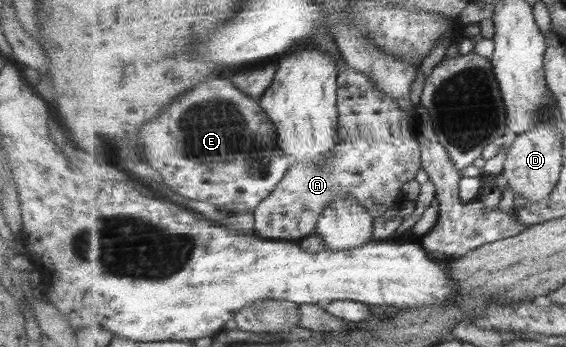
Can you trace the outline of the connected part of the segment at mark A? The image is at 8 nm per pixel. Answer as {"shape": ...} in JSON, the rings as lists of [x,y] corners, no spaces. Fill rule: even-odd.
{"shape":[[[347,67],[345,70],[342,70],[339,74],[338,88],[340,145],[336,146],[336,148],[332,150],[332,158],[330,158],[328,162],[324,162],[324,164],[318,164],[318,162],[293,162],[283,181],[280,182],[278,187],[276,187],[272,194],[270,194],[270,197],[267,197],[262,201],[262,203],[256,208],[256,211],[254,211],[254,230],[256,231],[256,235],[269,240],[299,242],[304,239],[304,237],[316,234],[318,230],[317,226],[319,225],[324,209],[326,209],[330,203],[334,203],[334,199],[336,199],[336,197],[352,197],[352,199],[356,199],[362,207],[366,207],[368,211],[371,212],[373,218],[381,216],[382,213],[386,213],[386,211],[388,211],[390,207],[394,207],[394,205],[400,206],[406,200],[405,195],[402,192],[402,187],[404,187],[408,181],[416,179],[416,173],[418,173],[418,171],[423,167],[423,147],[420,146],[419,139],[416,138],[418,137],[418,134],[414,131],[414,126],[412,126],[412,123],[417,123],[417,118],[412,118],[412,112],[410,112],[410,110],[404,110],[404,108],[400,107],[400,104],[396,102],[396,99],[384,94],[382,90],[379,90],[371,80],[370,76],[354,68]]]}

